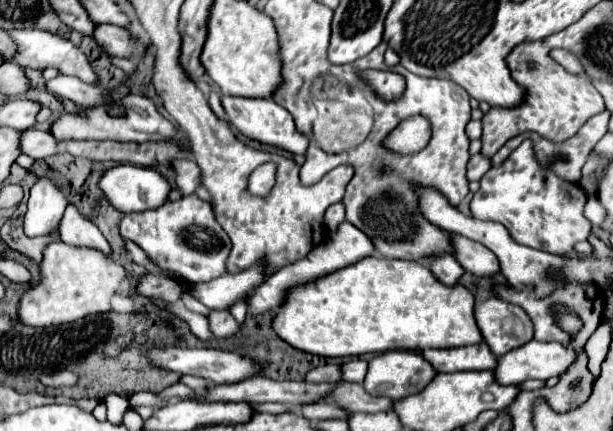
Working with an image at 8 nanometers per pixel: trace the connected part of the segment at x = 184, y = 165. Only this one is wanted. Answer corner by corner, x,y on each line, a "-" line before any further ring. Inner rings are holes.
176,160
174,170
176,170
176,190
180,190
182,194
192,194
194,188
200,184
198,164
194,160

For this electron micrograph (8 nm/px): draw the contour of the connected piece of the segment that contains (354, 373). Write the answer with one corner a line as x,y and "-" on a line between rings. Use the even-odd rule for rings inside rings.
350,360
340,366
342,380
346,382
362,382
366,376
366,360

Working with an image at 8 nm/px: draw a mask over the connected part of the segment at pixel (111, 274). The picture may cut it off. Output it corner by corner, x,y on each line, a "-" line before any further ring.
60,240
44,248
40,262
40,282
26,288
18,300
18,320
28,326
68,324
88,314
110,310
110,298
126,280
126,272
112,258
94,252
92,248
74,248

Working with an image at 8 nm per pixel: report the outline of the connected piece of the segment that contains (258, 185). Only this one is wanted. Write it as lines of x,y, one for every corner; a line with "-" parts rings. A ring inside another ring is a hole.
273,163
257,167
249,177
248,190
251,194
265,197
275,184
276,166

